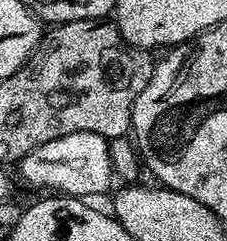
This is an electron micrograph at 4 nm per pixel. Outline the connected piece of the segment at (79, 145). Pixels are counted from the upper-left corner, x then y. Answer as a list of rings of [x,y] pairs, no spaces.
[[[76,131],[60,135],[40,147],[36,147],[27,157],[17,162],[18,173],[30,185],[42,191],[53,191],[58,195],[79,199],[94,199],[110,185],[114,177],[114,165],[110,162],[107,138],[92,131]]]

